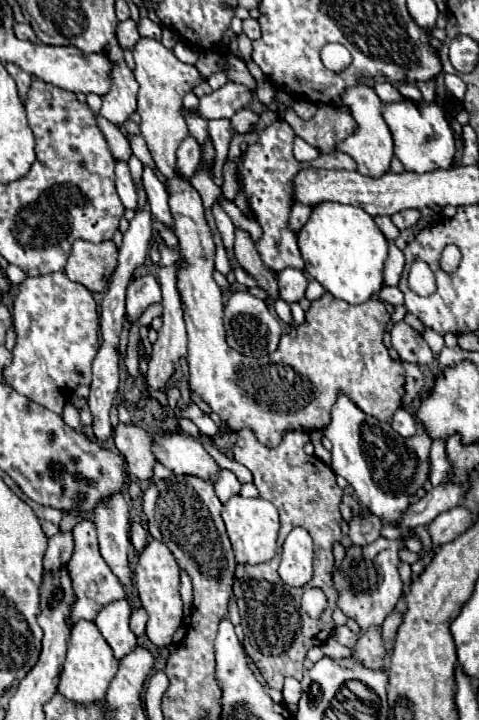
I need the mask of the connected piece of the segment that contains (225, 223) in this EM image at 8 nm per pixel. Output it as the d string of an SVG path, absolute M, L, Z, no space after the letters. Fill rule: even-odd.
M214 203L212 213L214 213L216 225L218 225L218 229L220 229L220 235L222 235L224 247L226 247L226 251L230 251L230 249L232 249L232 245L234 245L234 225L232 225L230 217L222 211L222 207L220 207L218 203Z

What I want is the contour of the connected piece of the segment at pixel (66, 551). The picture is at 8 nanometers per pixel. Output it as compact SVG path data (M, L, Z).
M58 531L54 537L48 539L48 551L44 555L44 571L52 573L60 569L64 563L70 561L74 551L72 531Z

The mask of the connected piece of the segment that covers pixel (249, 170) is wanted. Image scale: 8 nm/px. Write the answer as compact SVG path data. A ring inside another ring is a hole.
M278 119L276 123L272 123L270 127L266 127L258 139L258 143L248 147L248 153L244 157L244 169L242 169L242 179L244 179L244 191L248 197L248 207L252 209L256 221L262 227L262 237L256 243L256 251L262 259L262 263L274 271L280 273L288 267L292 269L304 269L304 261L300 257L300 249L296 243L296 235L286 227L288 225L288 215L292 209L292 179L294 175L304 169L304 167L320 167L320 169L356 169L356 163L350 155L342 153L342 151L334 151L328 155L320 155L314 161L308 163L300 163L294 159L292 155L292 141L294 141L294 131L292 127L284 121Z

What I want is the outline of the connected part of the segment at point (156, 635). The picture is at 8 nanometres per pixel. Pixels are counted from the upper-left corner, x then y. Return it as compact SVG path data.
M152 539L146 549L140 553L140 561L134 569L136 589L142 601L142 607L148 613L146 635L156 647L166 647L172 643L172 635L182 623L182 599L180 599L180 567L176 565L168 547L156 539Z

